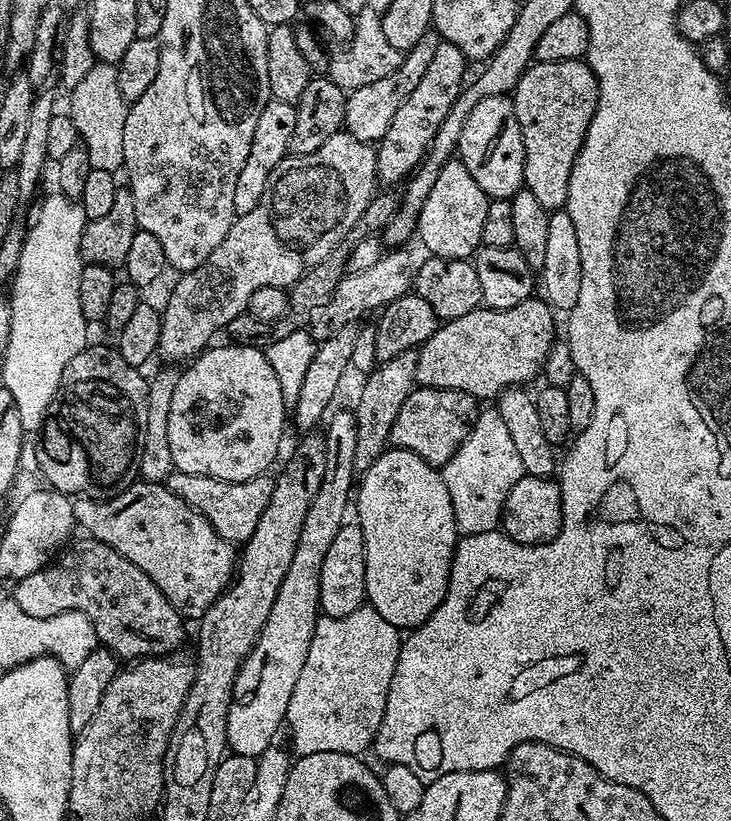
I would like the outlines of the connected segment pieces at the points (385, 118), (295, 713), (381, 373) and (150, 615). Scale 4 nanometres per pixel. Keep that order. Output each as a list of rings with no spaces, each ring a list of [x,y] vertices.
[[[435,30],[422,34],[422,39],[409,52],[404,53],[404,61],[398,66],[398,70],[394,70],[394,74],[381,78],[378,82],[370,82],[370,86],[358,86],[358,90],[347,93],[343,131],[367,144],[375,145],[379,142],[386,134],[390,121],[394,119],[398,106],[406,102],[406,97],[417,88],[418,82],[426,75],[426,69],[434,58],[434,50],[438,50],[440,43],[441,38]]]
[[[369,604],[343,618],[317,617],[309,653],[285,716],[299,757],[316,753],[361,755],[375,743],[401,643],[401,631]]]
[[[403,352],[398,358],[390,358],[390,362],[379,362],[371,372],[363,377],[364,385],[360,388],[360,397],[356,400],[354,415],[358,426],[358,444],[354,450],[354,466],[357,473],[363,474],[375,460],[389,447],[388,435],[394,426],[394,418],[398,418],[398,410],[402,410],[402,402],[406,402],[412,389],[417,387],[416,352]]]
[[[83,538],[76,545],[73,546],[69,552],[67,550],[61,551],[51,562],[38,569],[29,577],[22,578],[15,581],[13,592],[10,592],[11,599],[18,602],[18,606],[22,606],[22,610],[26,610],[26,614],[30,614],[30,618],[54,618],[54,614],[62,614],[63,612],[81,612],[86,614],[86,618],[90,618],[90,622],[96,631],[96,639],[103,647],[107,648],[124,662],[132,662],[137,658],[147,658],[149,656],[166,656],[175,653],[176,647],[184,640],[184,624],[186,624],[185,617],[181,616],[178,610],[174,610],[174,606],[170,606],[170,602],[166,598],[166,594],[162,594],[162,590],[158,590],[158,586],[154,586],[154,582],[142,570],[138,570],[138,566],[134,566],[134,562],[130,562],[130,558],[122,558],[122,554],[118,554],[118,550],[114,550],[110,546],[106,546],[102,542],[91,538]]]

